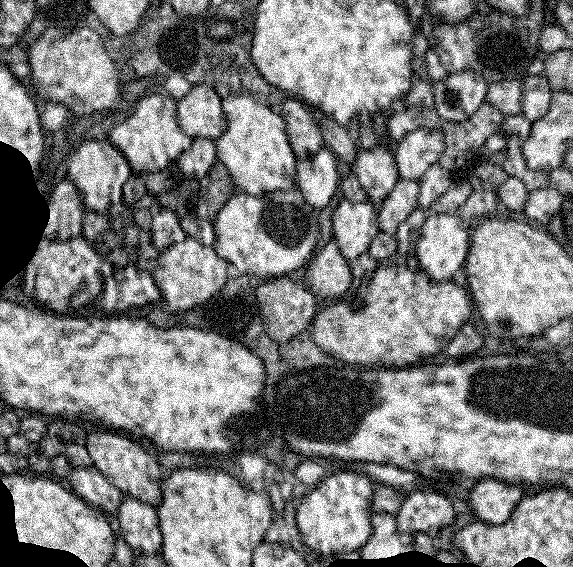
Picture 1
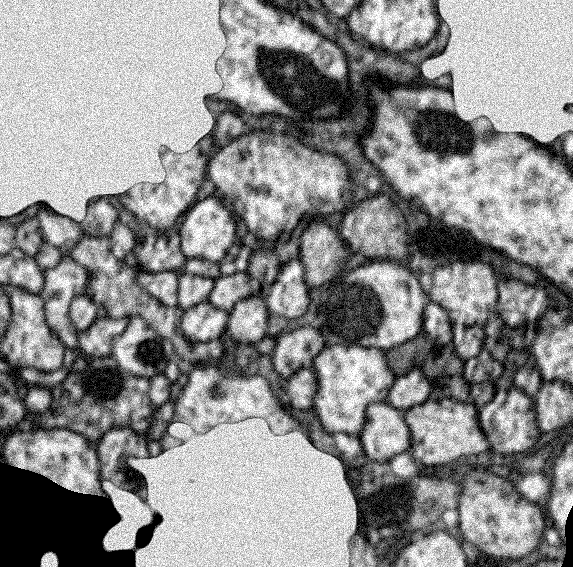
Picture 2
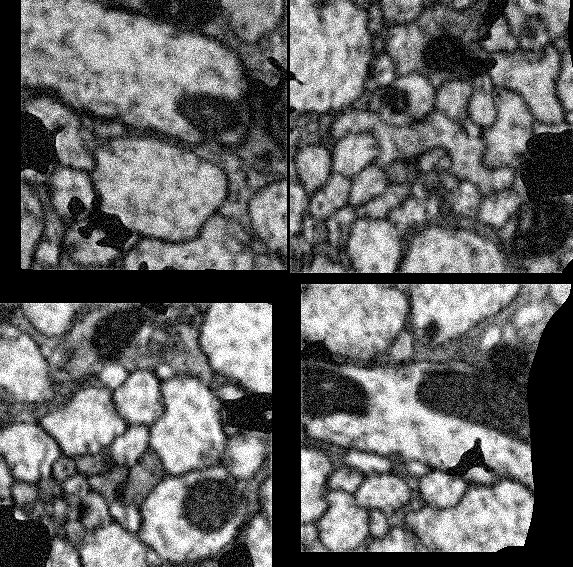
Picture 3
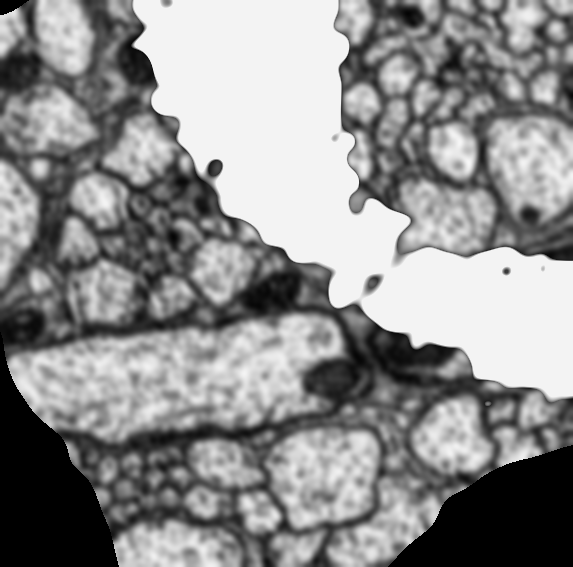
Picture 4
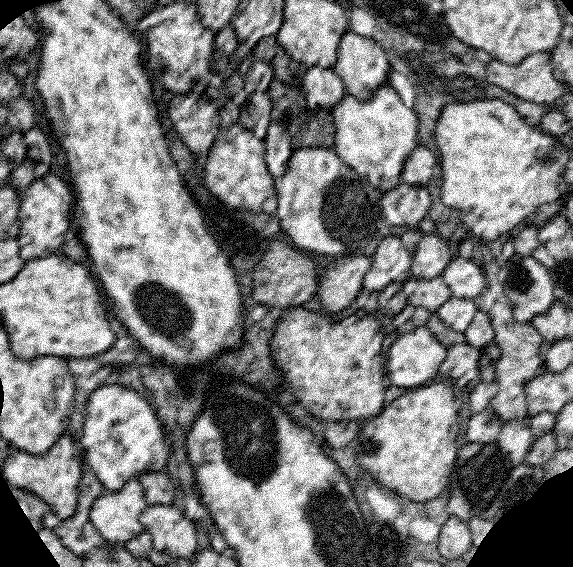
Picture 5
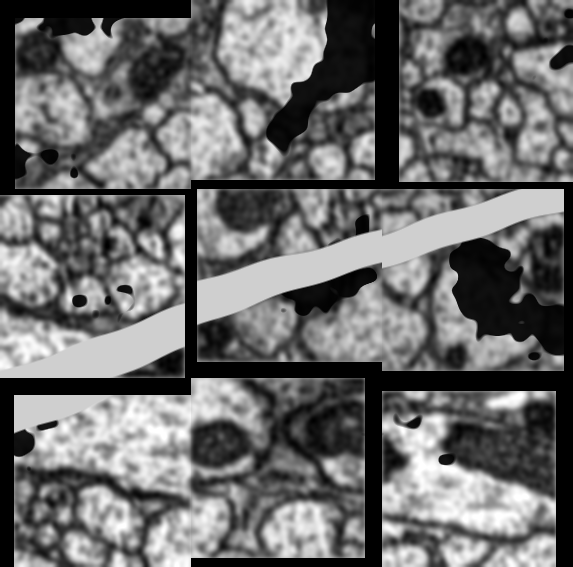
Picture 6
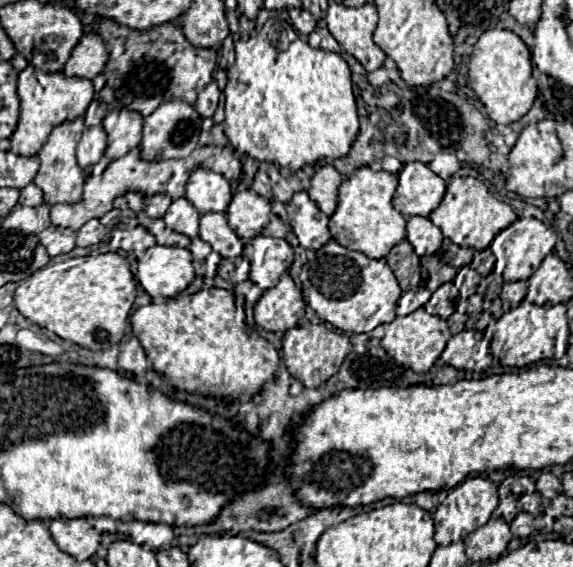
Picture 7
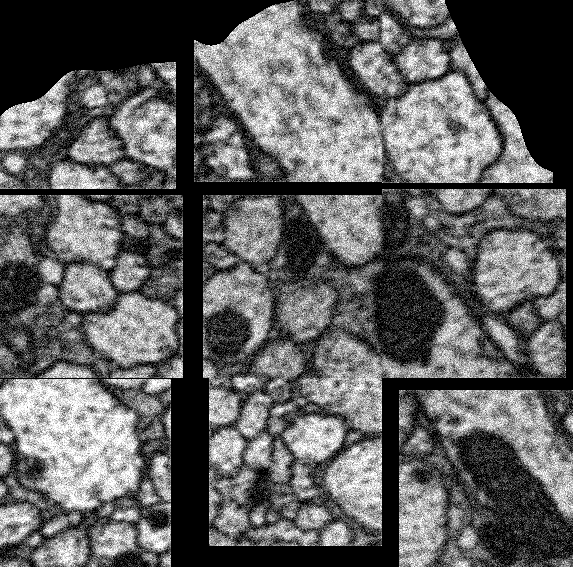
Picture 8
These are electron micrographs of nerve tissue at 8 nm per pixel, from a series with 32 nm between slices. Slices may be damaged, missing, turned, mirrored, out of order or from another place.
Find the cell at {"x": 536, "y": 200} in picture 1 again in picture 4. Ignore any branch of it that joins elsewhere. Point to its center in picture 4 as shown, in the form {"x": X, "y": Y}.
{"x": 544, "y": 89}

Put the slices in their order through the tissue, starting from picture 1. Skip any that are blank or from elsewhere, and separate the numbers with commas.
1, 8, 4, 3, 7, 6, 5, 2

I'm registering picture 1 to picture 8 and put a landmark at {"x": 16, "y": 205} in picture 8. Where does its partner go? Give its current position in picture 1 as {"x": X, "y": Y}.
{"x": 109, "y": 79}

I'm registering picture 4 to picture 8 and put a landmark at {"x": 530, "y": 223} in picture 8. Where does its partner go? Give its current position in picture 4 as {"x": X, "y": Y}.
{"x": 426, "y": 477}

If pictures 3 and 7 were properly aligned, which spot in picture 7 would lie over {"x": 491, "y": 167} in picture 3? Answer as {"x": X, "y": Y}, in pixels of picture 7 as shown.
{"x": 76, "y": 207}

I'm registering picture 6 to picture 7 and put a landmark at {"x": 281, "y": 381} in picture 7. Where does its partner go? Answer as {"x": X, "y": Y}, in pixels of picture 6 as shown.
{"x": 296, "y": 350}

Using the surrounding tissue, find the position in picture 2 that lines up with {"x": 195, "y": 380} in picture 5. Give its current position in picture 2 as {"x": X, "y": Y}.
{"x": 376, "y": 97}

